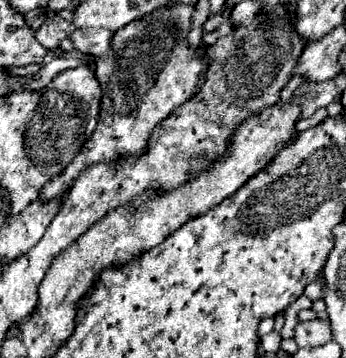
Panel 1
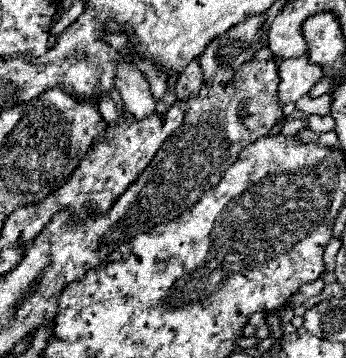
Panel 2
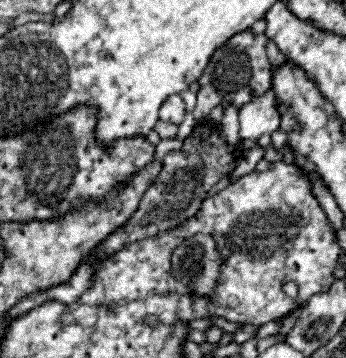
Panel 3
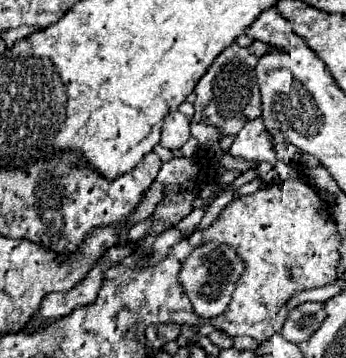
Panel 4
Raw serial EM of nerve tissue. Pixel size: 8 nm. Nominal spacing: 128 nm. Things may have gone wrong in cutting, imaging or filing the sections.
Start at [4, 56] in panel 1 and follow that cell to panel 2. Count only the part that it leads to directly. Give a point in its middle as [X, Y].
[2, 7]

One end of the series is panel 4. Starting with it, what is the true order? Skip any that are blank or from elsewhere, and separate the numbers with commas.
4, 3, 2, 1

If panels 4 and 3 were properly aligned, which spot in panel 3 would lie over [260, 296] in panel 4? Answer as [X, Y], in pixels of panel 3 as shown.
[262, 285]

